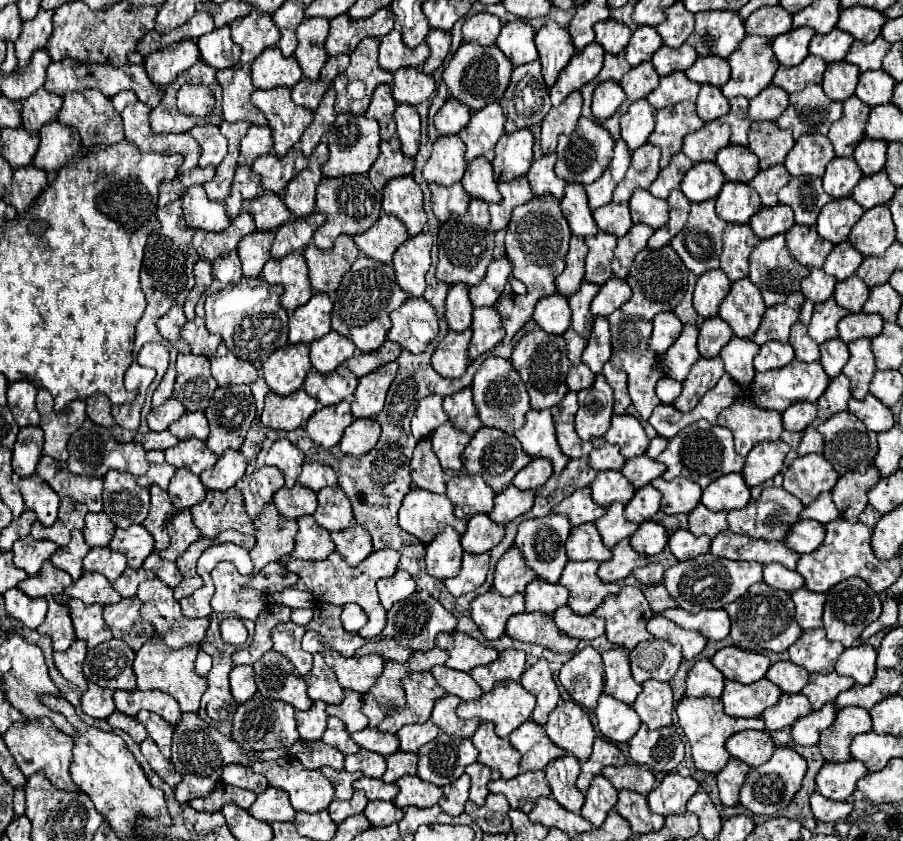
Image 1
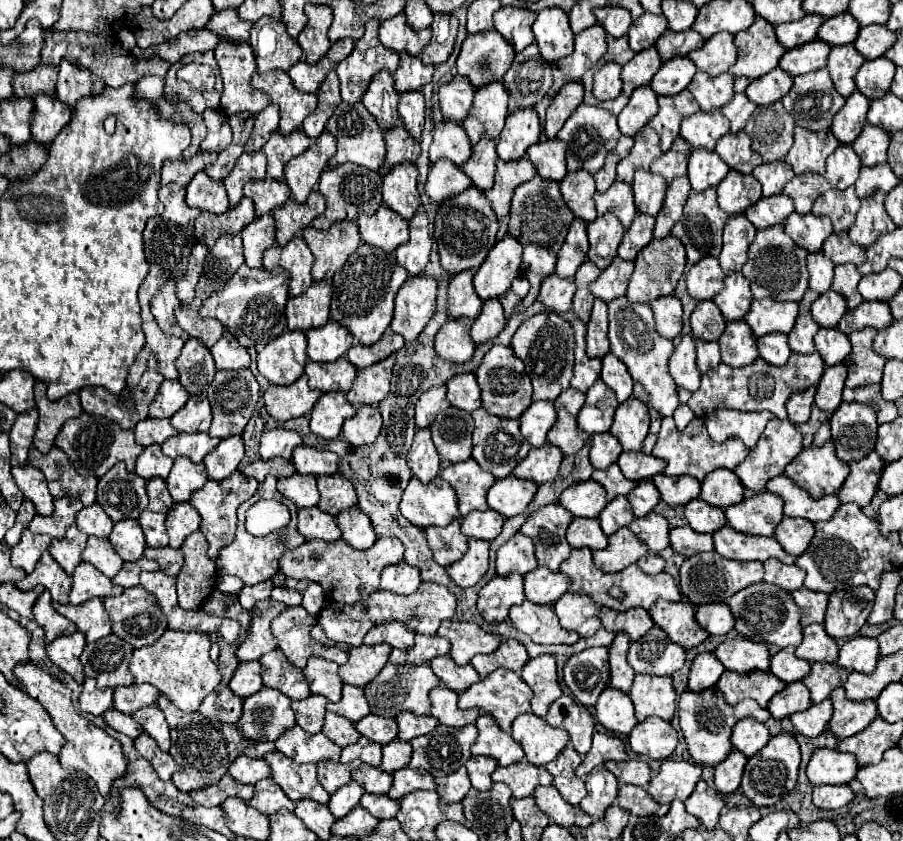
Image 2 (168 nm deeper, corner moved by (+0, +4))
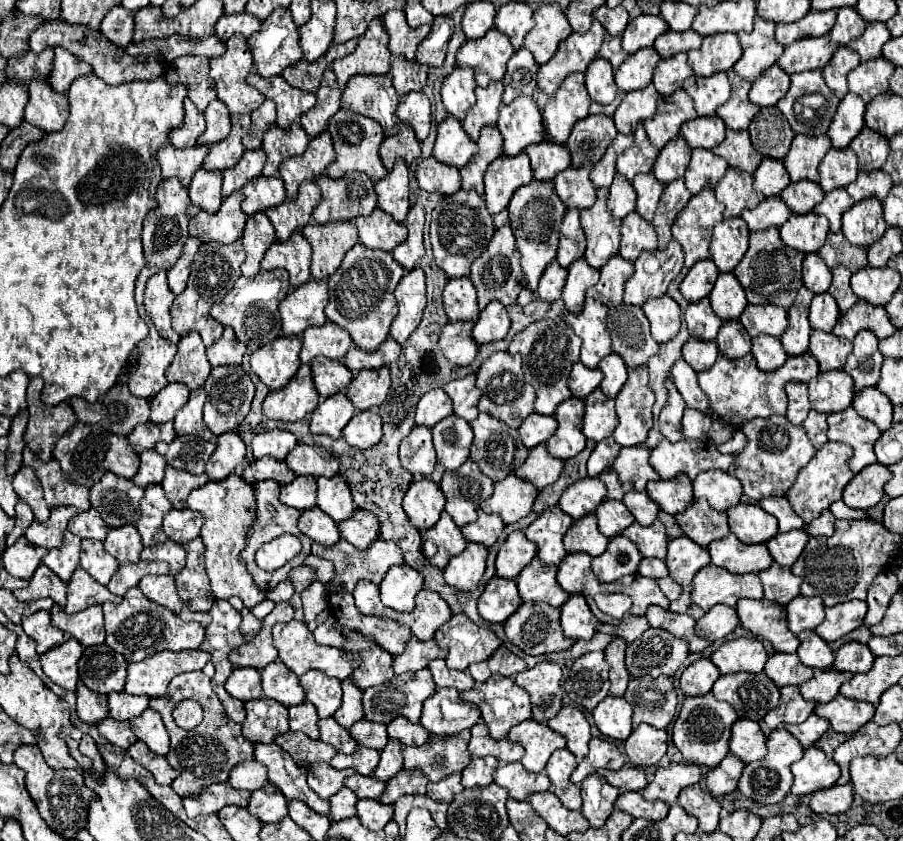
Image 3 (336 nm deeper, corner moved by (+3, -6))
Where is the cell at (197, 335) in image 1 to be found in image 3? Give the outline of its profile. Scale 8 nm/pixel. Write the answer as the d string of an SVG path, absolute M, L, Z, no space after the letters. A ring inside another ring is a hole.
M241 239L229 245L221 245L221 243L203 243L199 247L199 253L195 255L195 261L191 265L191 275L187 281L187 289L173 301L171 307L171 321L173 321L173 329L179 335L197 331L203 337L205 345L213 345L221 339L223 327L217 325L215 319L211 319L209 309L221 301L225 297L225 293L229 293L229 289L233 287L233 283L237 281L237 277L241 275L239 265L245 259L245 251L241 245Z

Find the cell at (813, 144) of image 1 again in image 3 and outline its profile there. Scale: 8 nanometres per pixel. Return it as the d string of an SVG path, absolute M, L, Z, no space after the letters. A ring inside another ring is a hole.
M795 135L791 149L783 159L791 183L797 183L801 179L819 181L819 165L829 149L831 149L831 141L827 135L819 135L819 137Z

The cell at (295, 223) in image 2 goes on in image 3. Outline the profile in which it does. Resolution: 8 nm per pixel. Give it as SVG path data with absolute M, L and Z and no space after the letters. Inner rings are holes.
M305 183L305 187L299 189L297 201L283 201L283 205L265 211L271 223L275 225L277 241L287 241L295 231L301 231L309 223L311 213L319 201L319 187L315 183Z

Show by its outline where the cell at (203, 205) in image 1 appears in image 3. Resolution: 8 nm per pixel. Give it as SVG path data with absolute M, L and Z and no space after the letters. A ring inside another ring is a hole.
M199 169L193 175L193 181L189 185L189 199L191 205L197 205L201 211L217 213L221 207L221 173L207 173L205 169Z

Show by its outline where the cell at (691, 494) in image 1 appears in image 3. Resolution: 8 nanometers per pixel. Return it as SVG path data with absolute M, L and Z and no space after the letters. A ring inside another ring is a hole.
M677 475L669 481L649 481L647 495L661 507L661 511L677 515L693 503L693 485L685 475Z

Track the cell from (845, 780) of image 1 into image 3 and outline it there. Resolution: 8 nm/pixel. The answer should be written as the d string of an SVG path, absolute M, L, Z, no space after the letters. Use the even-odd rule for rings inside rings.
M809 747L805 755L791 765L791 773L795 779L791 793L809 795L833 787L839 779L839 765L821 749Z

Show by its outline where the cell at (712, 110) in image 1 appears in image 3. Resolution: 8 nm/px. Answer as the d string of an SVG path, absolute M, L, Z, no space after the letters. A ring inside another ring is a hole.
M717 73L711 77L689 77L683 83L687 95L695 101L695 111L701 117L713 117L715 109L729 99L729 77L727 73Z

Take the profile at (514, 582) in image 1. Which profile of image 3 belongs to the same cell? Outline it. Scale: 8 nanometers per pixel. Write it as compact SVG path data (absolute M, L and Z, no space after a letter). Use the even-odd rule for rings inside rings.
M513 531L497 553L495 561L497 577L515 579L521 573L521 569L531 563L535 555L537 555L537 545L531 543L523 531Z

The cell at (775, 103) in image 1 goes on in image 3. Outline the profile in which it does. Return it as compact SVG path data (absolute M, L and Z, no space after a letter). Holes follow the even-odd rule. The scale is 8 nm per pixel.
M773 65L767 69L767 73L759 77L759 81L753 83L749 91L749 101L759 107L771 107L787 91L789 91L789 75L783 73L777 65Z

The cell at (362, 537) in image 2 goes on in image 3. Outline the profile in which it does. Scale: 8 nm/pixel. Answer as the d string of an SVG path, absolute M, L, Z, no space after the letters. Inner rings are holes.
M357 509L349 519L341 521L337 527L339 527L341 537L349 541L351 545L355 545L357 549L367 549L367 545L371 545L379 535L377 517L361 509Z

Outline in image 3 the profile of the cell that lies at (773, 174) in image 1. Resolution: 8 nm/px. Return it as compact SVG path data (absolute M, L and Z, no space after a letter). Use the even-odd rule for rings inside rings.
M763 159L753 177L755 177L755 189L759 189L765 197L779 195L791 183L779 159Z

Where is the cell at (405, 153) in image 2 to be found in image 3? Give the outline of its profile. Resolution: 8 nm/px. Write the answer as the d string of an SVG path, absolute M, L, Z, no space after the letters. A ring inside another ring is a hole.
M401 123L397 135L385 137L379 153L381 153L381 161L383 161L385 169L393 169L393 163L397 157L405 159L405 163L411 165L421 155L421 147L413 137L413 129L405 123Z

